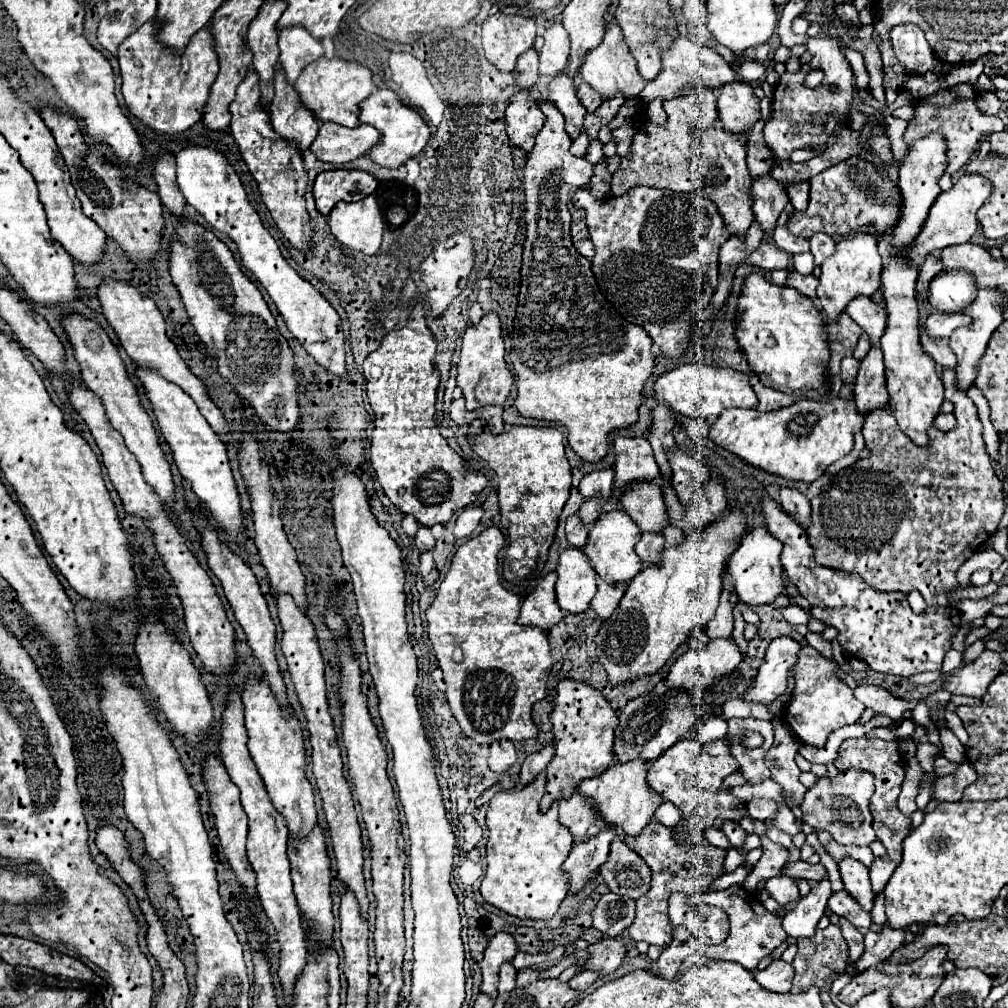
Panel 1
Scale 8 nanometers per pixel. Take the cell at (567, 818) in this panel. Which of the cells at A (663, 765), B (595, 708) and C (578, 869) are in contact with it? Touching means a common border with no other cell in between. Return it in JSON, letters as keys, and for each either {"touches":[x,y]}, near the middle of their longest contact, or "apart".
{"A":"apart","B":{"touches":[567,795]},"C":{"touches":[590,836]}}

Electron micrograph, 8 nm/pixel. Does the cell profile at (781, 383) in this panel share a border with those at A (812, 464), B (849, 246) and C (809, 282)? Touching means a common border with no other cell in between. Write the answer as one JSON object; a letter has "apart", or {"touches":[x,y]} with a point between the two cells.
{"A":{"touches":[818,398]},"B":{"touches":[820,310]},"C":{"touches":[800,292]}}

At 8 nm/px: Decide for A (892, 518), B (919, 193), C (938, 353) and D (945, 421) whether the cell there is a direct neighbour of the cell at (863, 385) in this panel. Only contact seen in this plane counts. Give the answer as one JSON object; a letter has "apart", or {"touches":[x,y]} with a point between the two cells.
{"A":{"touches":[877,409]},"B":{"touches":[885,375]},"C":"apart","D":"apart"}

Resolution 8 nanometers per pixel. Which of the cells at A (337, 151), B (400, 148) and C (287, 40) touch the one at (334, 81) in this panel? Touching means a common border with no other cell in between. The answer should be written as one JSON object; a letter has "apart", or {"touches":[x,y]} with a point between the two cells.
{"A":{"touches":[341,124]},"B":{"touches":[359,108]},"C":{"touches":[305,66]}}

